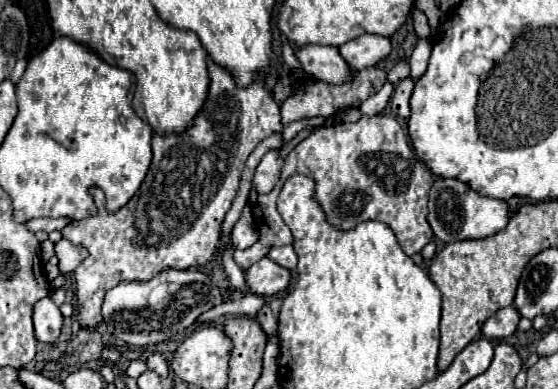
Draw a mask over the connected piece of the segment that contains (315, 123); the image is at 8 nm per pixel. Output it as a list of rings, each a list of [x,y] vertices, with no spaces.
[[[211,59],[207,63],[207,67],[209,67],[211,83],[209,83],[207,99],[205,99],[201,111],[195,115],[195,119],[189,123],[189,127],[181,133],[167,133],[167,135],[155,133],[153,135],[155,163],[151,161],[145,181],[141,183],[139,191],[129,199],[129,203],[115,213],[107,213],[105,211],[105,194],[98,187],[93,187],[90,193],[93,195],[98,210],[100,208],[99,213],[87,217],[87,219],[81,219],[77,223],[71,223],[61,231],[65,239],[69,239],[71,243],[81,243],[89,251],[89,257],[75,269],[79,321],[83,327],[95,327],[101,321],[99,311],[101,311],[103,297],[119,281],[123,281],[123,279],[147,281],[153,275],[157,275],[161,269],[167,269],[167,267],[189,269],[189,267],[205,265],[217,251],[221,223],[237,195],[241,173],[243,173],[245,161],[251,155],[251,151],[273,133],[281,133],[285,137],[285,143],[289,143],[301,129],[321,127],[325,123],[323,117],[315,117],[315,119],[283,125],[279,107],[273,101],[269,89],[265,87],[261,73],[257,73],[257,77],[251,85],[239,87],[229,69],[213,63]]]

